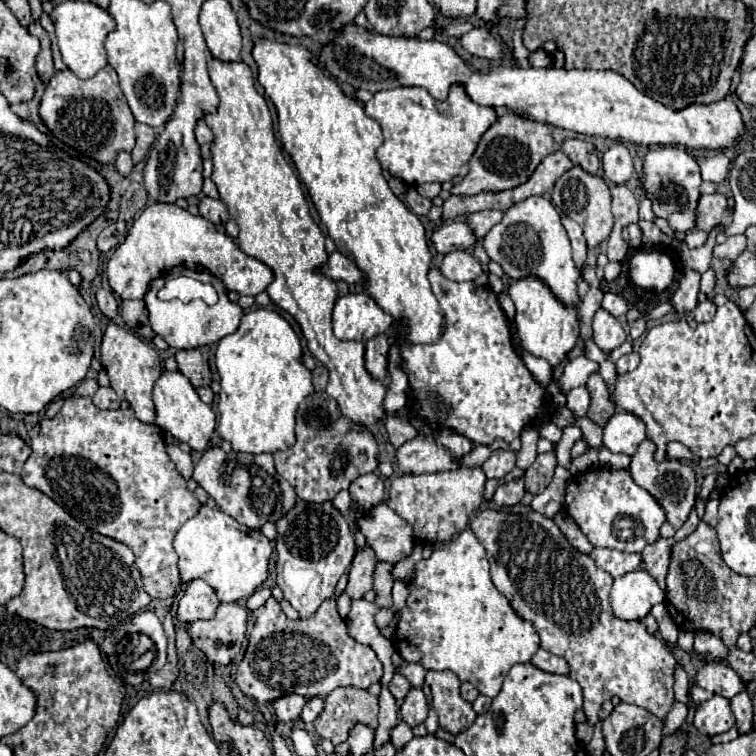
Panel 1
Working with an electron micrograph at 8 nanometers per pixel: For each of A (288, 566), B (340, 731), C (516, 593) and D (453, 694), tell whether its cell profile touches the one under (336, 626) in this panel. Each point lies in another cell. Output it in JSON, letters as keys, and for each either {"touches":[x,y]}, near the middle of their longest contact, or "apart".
{"A":{"touches":[316,609]},"B":{"touches":[345,686]},"C":"apart","D":"apart"}

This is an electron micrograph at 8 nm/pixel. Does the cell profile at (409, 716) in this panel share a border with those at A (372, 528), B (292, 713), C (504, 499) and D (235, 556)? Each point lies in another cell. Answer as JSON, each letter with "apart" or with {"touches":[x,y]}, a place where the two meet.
{"A":"apart","B":"apart","C":"apart","D":"apart"}

